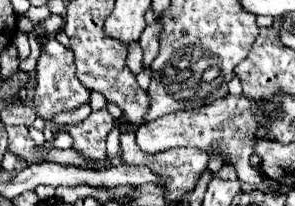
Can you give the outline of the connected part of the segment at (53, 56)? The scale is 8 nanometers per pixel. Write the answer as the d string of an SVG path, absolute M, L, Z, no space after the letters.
M50 36L42 44L42 52L36 64L36 92L34 92L34 108L36 114L44 120L52 120L62 110L74 110L80 104L90 100L90 90L82 86L74 68L74 52L64 48L54 36Z

